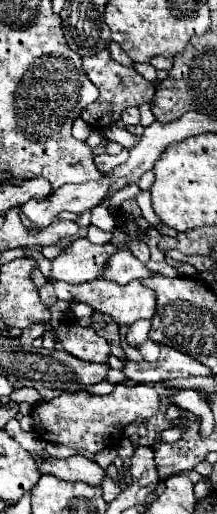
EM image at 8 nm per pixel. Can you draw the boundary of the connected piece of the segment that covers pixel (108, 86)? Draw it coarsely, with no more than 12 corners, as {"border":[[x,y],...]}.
{"border":[[110,52],[82,60],[100,90],[80,118],[94,130],[120,120],[126,106],[152,100],[156,88]]}

